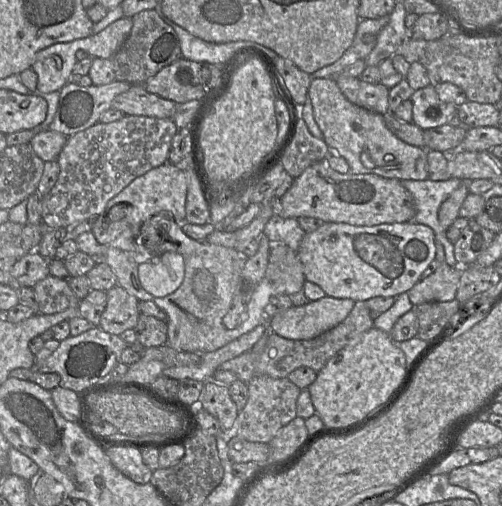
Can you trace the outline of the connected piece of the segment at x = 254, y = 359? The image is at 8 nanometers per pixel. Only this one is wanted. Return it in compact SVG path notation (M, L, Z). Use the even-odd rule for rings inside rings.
M355 302L353 309L345 320L313 339L291 340L272 333L262 352L247 351L222 363L218 370L233 372L238 380L246 384L258 376L286 378L293 370L302 366L310 367L318 372L340 350L351 343L355 343L362 334L373 327L374 314L368 308L366 302Z

